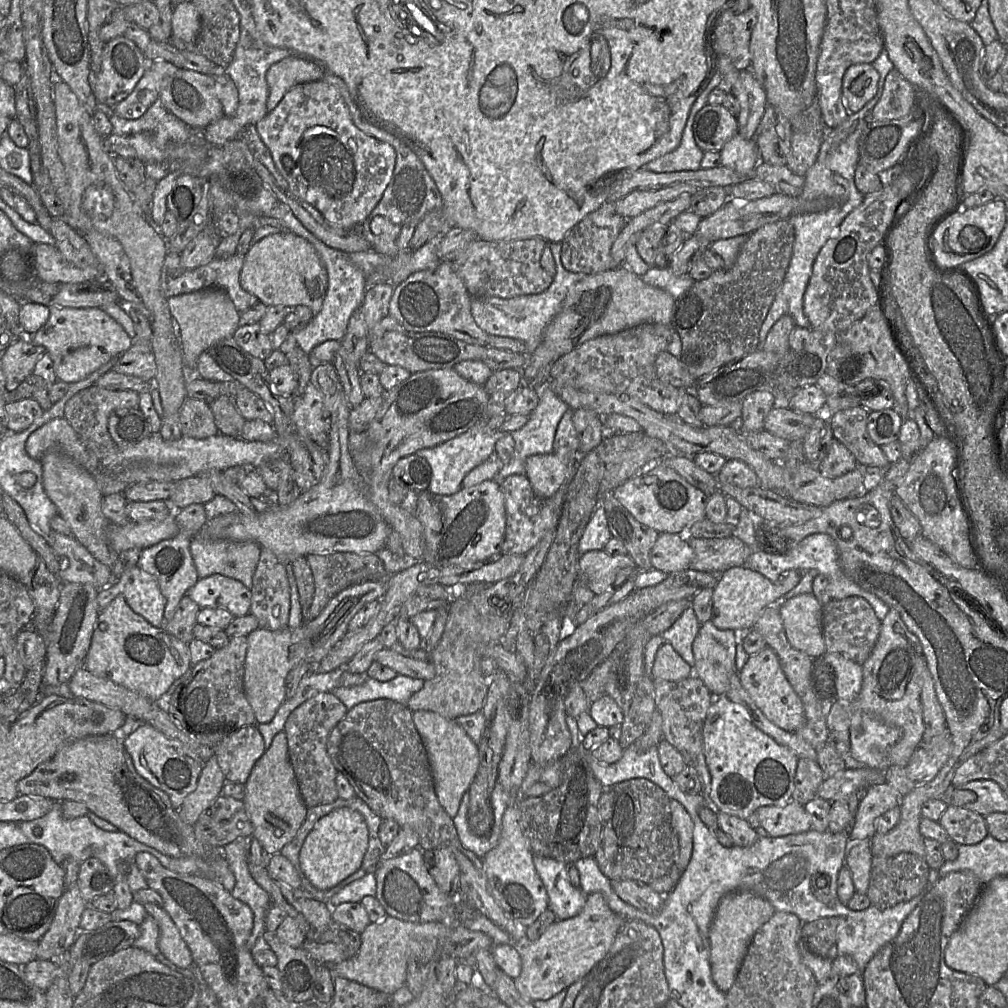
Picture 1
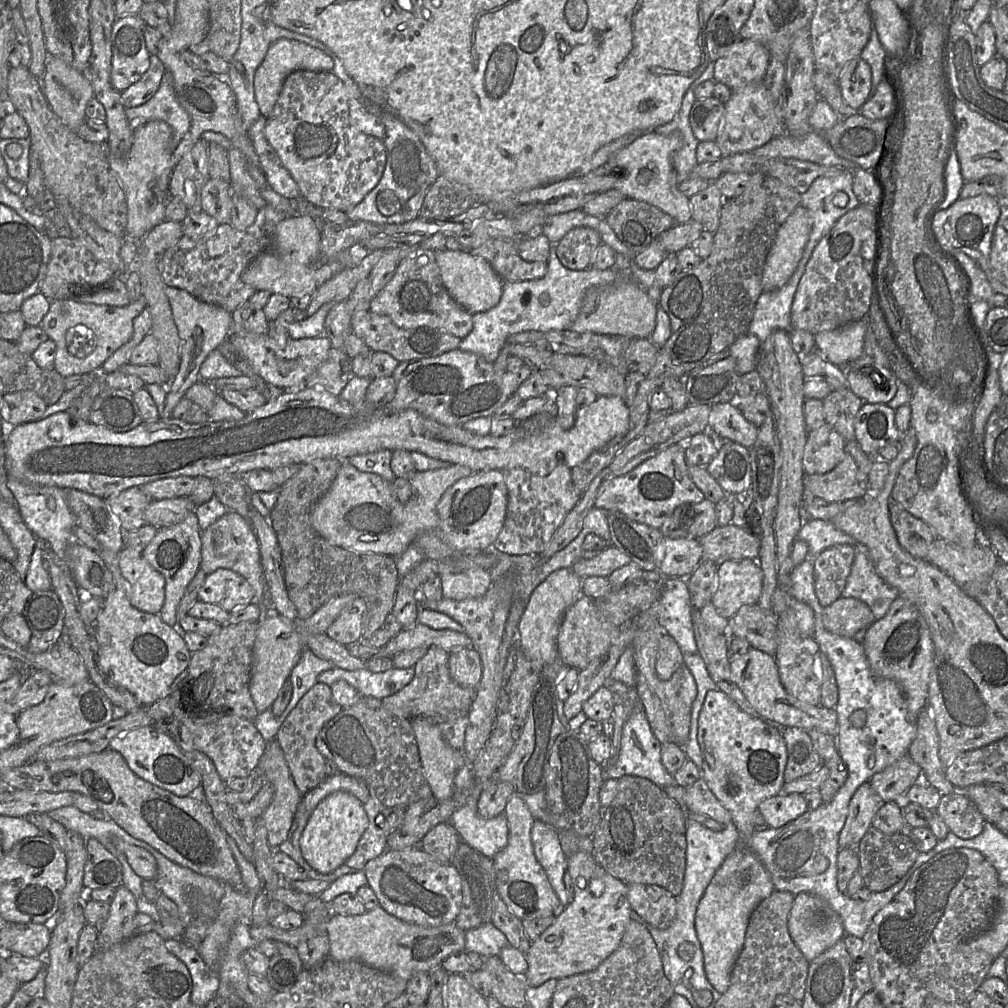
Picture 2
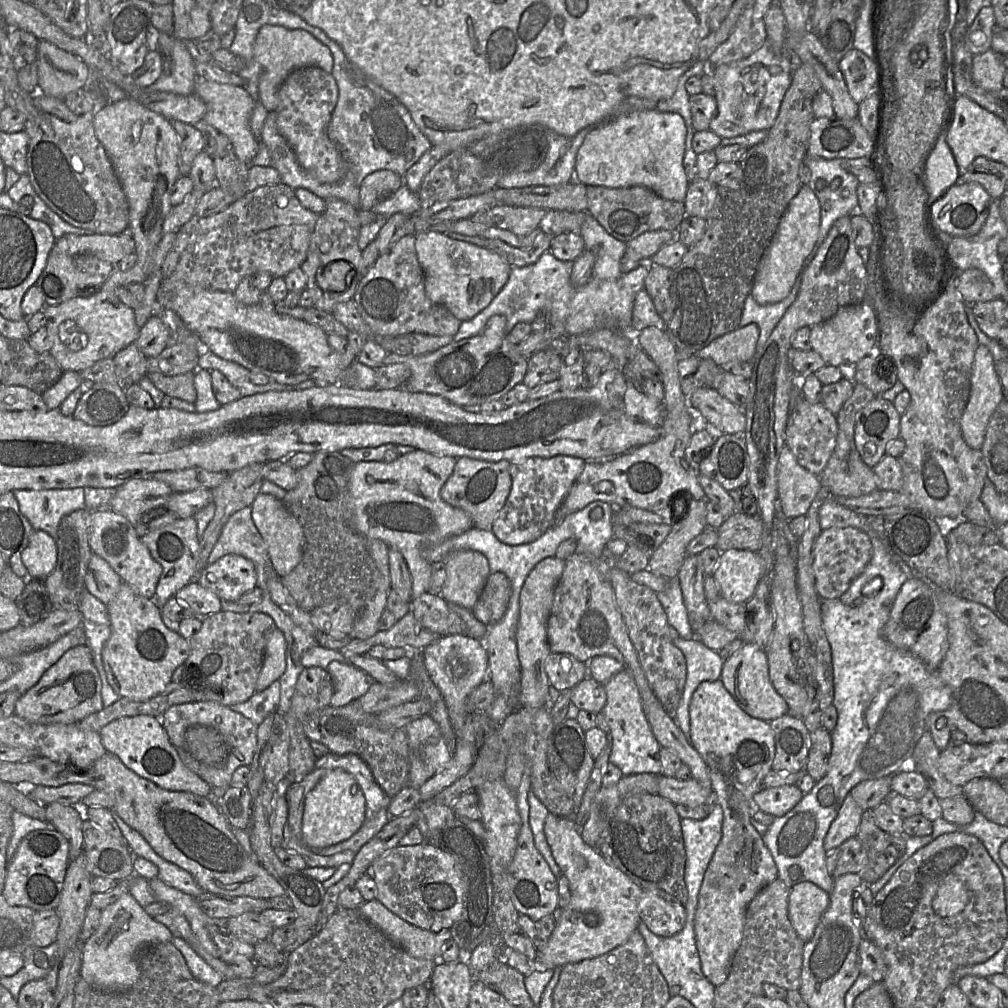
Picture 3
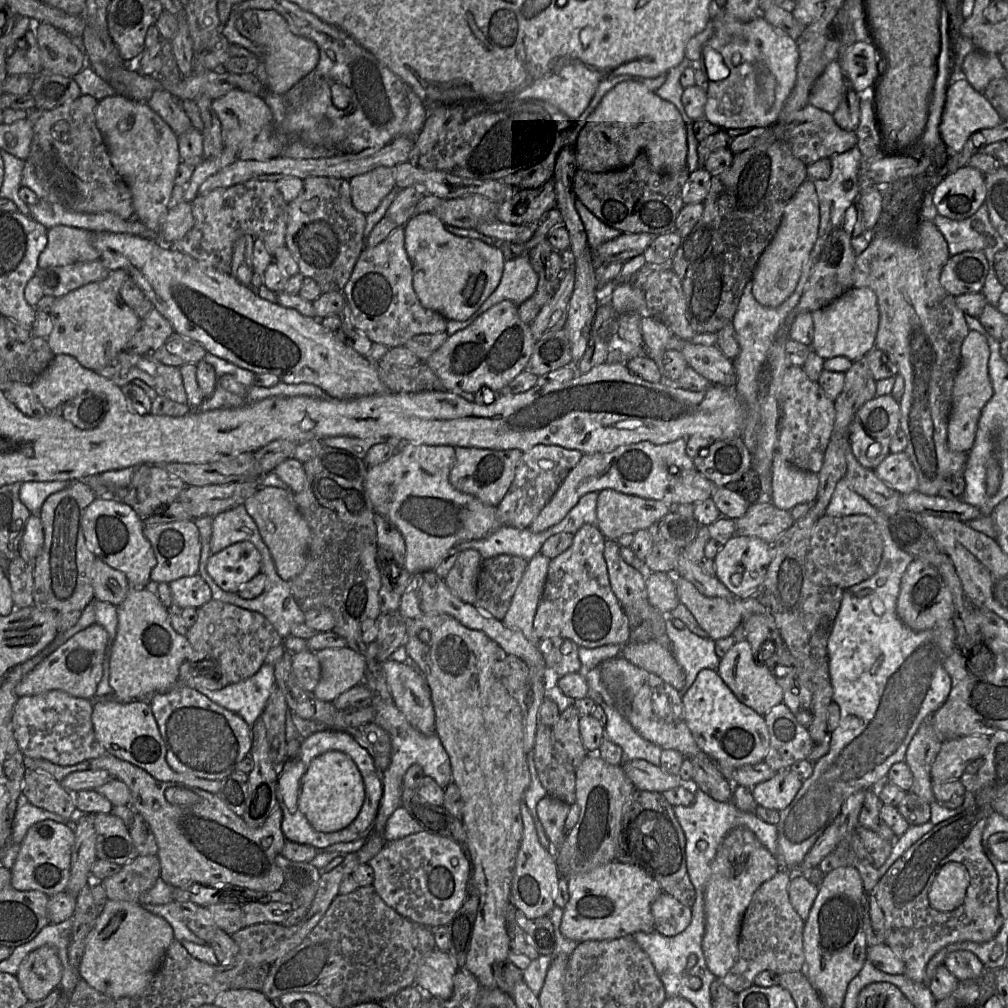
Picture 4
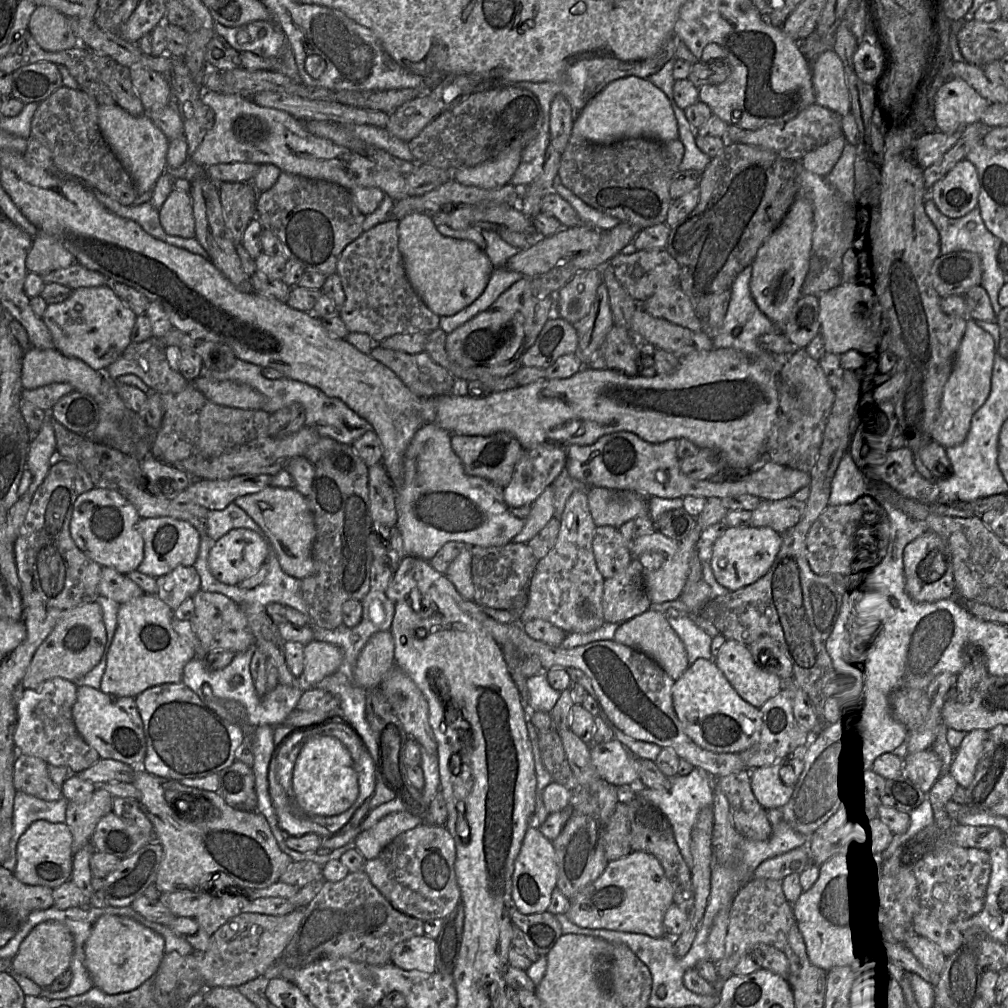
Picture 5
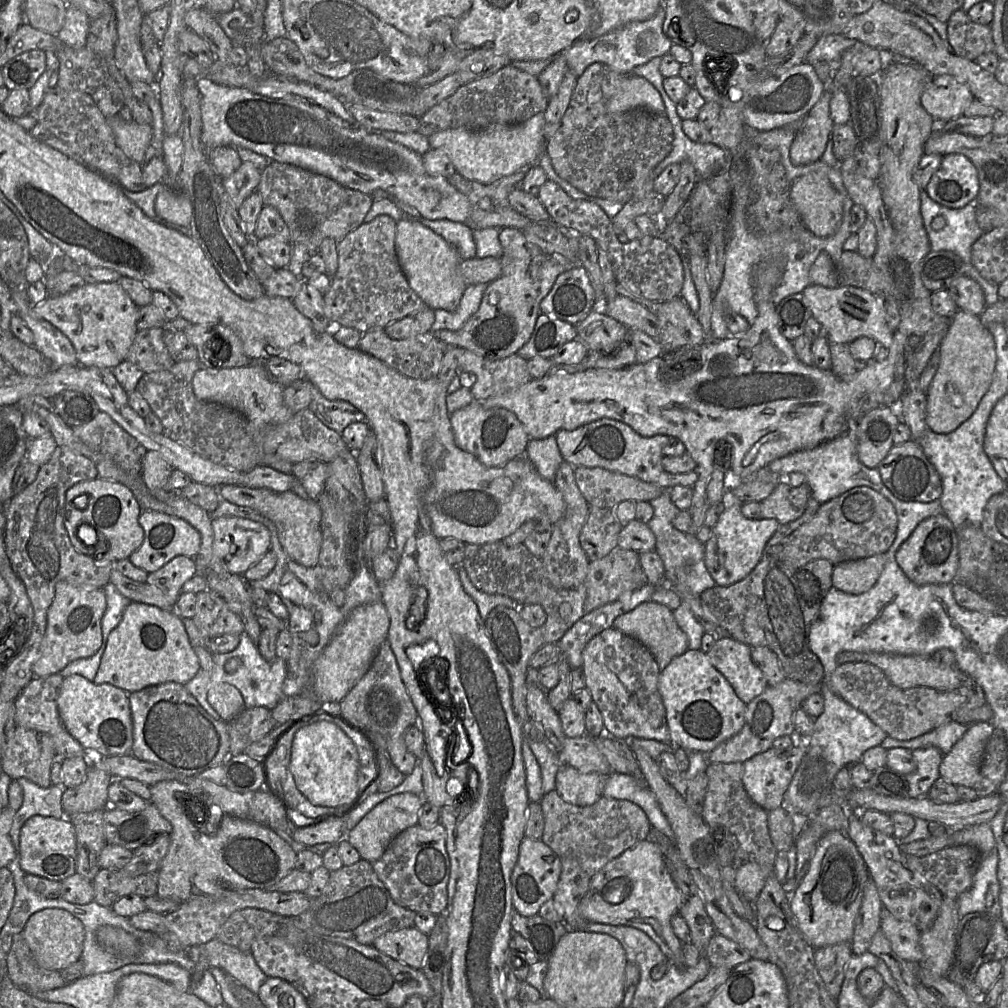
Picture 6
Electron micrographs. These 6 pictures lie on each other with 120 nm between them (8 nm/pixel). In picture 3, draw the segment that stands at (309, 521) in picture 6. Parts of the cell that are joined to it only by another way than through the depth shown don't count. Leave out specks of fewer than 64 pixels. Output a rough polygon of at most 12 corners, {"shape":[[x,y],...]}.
{"shape":[[259,493],[251,517],[283,578],[304,533],[283,502]]}

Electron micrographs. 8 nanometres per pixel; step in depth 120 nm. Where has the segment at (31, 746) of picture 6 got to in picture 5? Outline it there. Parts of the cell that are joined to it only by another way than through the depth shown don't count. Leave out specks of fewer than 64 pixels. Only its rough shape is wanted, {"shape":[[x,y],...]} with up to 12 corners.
{"shape":[[18,753],[17,791],[45,801],[63,797],[41,758]]}

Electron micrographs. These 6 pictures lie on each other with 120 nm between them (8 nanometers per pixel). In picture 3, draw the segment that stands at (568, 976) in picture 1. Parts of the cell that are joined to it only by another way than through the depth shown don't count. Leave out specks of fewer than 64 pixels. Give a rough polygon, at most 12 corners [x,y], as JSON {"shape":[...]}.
{"shape":[[573,817],[544,833],[571,900],[534,970],[622,945],[643,889],[584,842]]}

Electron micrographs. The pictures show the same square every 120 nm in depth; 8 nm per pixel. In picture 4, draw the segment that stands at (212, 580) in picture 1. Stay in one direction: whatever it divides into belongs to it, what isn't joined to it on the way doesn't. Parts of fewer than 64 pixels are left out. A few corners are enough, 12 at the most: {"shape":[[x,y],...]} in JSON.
{"shape":[[249,541],[211,554],[206,571],[238,593],[260,572]]}

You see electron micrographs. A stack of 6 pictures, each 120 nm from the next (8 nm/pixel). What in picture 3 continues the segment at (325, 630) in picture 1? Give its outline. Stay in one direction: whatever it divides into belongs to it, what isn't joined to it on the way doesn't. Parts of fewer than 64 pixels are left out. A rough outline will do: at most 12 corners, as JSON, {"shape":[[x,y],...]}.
{"shape":[[277,627],[270,633],[255,690],[279,680],[286,669],[287,643]]}

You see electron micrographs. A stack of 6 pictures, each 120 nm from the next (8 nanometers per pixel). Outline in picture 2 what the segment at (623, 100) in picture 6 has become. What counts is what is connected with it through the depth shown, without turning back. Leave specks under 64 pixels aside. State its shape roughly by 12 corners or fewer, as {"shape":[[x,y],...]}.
{"shape":[[680,132],[643,133],[607,161],[615,189],[692,220],[672,157]]}

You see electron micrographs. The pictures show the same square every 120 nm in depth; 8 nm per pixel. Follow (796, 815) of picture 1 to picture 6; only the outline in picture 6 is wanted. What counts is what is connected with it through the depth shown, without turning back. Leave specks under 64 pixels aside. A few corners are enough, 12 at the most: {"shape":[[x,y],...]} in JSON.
{"shape":[[805,742],[771,747],[743,762],[750,799],[781,807]]}

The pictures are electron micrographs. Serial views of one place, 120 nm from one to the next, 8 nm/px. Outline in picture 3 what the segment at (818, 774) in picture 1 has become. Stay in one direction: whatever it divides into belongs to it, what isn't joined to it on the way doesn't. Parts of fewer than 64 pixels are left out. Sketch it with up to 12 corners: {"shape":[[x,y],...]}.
{"shape":[[788,712],[769,721],[772,769],[805,770],[810,732]]}

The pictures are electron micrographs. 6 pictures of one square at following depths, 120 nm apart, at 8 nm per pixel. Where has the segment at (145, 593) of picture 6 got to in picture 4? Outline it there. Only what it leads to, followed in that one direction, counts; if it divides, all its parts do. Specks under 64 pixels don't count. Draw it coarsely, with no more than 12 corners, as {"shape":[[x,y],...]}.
{"shape":[[95,557],[94,599],[118,607],[132,587]]}

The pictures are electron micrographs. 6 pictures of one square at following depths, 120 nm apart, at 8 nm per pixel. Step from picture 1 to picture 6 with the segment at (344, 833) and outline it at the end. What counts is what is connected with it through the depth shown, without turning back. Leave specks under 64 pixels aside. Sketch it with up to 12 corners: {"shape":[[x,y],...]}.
{"shape":[[324,720],[295,733],[290,770],[312,804],[357,803],[353,741]]}

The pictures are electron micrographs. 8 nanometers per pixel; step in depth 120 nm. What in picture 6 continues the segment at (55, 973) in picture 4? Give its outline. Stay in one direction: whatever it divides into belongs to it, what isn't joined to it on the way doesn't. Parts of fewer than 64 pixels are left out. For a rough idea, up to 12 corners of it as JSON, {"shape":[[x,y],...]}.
{"shape":[[47,908],[22,932],[36,963],[61,971],[80,959],[81,921]]}

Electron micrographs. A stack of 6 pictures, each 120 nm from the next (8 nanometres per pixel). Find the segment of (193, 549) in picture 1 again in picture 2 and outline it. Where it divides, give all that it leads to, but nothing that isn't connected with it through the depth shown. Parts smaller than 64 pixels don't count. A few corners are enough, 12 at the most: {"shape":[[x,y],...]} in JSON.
{"shape":[[227,511],[201,531],[200,569],[244,577],[263,604],[259,543]]}

